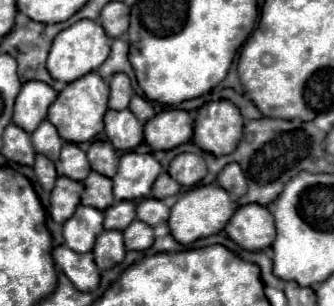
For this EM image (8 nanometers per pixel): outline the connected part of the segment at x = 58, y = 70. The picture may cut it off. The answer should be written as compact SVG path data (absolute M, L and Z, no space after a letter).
M82 19L56 35L52 49L50 49L50 55L48 55L48 73L56 81L72 83L80 77L84 77L86 73L96 71L110 55L110 45L112 45L112 39L104 33L104 29L98 21Z

